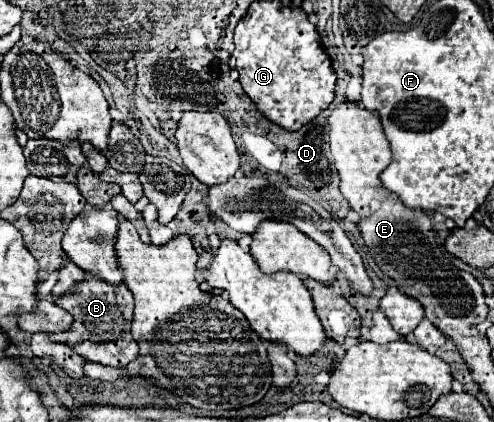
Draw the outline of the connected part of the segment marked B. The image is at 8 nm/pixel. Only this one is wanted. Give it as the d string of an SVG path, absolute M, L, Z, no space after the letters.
M86 275L84 283L76 285L76 295L66 295L60 299L60 307L72 313L74 323L68 335L50 335L50 339L68 343L78 355L86 361L110 365L110 367L124 367L138 355L138 343L130 335L134 299L128 287L120 287L120 291L112 291L108 283L100 283L96 275Z

